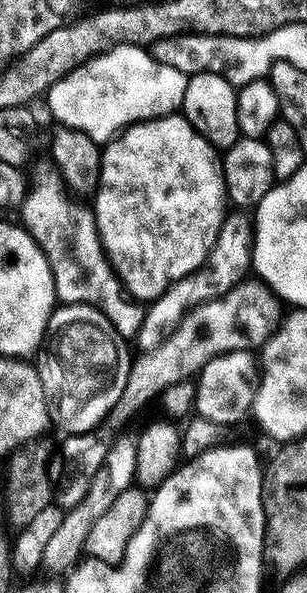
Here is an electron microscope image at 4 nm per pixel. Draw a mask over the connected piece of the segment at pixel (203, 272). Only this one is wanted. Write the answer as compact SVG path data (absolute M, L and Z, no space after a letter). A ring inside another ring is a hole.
M227 212L222 219L218 238L208 255L206 263L201 265L194 273L188 274L184 279L169 285L158 297L166 307L172 307L176 301L186 299L188 295L194 295L198 305L224 295L229 289L242 284L244 278L251 272L253 248L254 231L251 218L247 214L245 217L242 213Z

